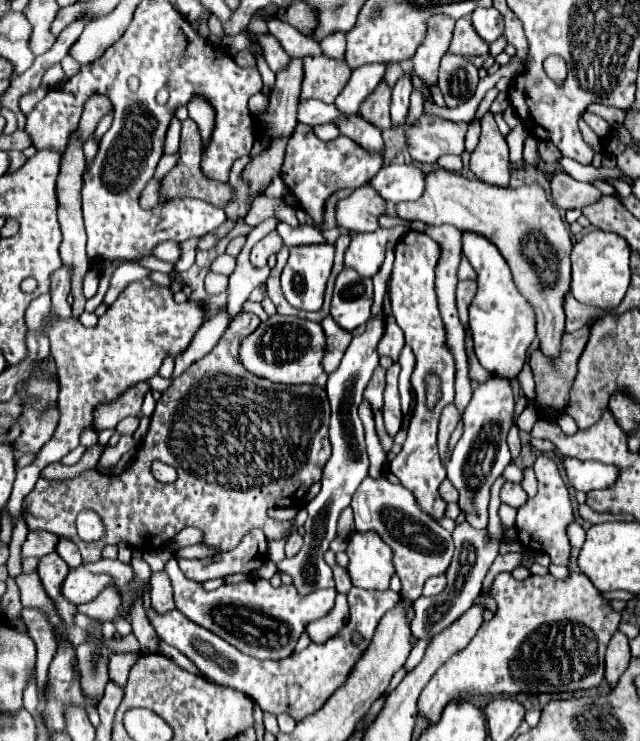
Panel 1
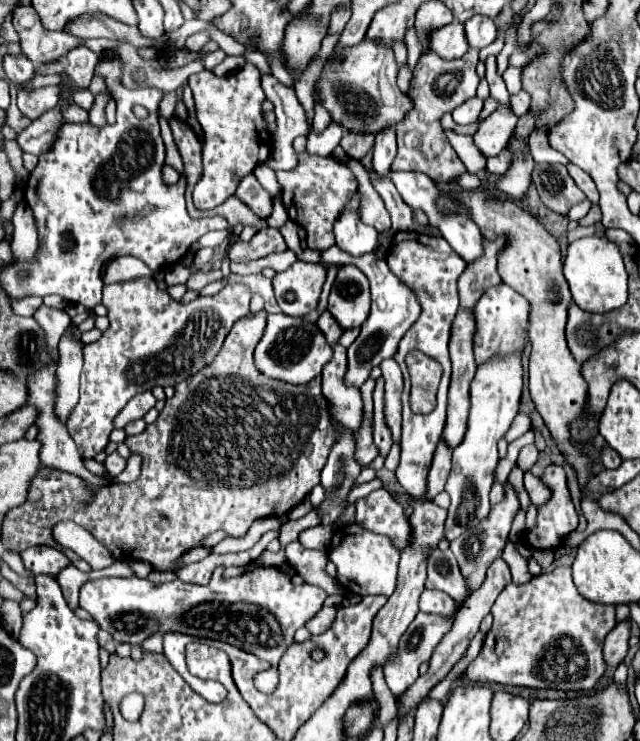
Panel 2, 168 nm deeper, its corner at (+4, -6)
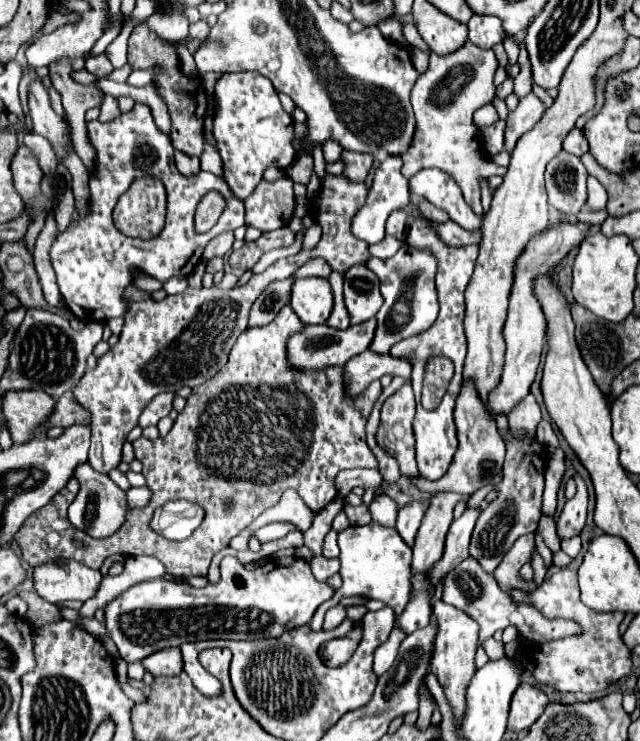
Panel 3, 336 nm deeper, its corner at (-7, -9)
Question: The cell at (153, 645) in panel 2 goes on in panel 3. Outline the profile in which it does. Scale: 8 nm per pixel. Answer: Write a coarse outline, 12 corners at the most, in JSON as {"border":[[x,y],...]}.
{"border":[[163,648],[143,660],[153,676],[183,670],[179,648]]}

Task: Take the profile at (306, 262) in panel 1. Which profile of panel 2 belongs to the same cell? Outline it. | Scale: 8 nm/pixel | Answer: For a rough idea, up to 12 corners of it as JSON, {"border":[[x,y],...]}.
{"border":[[296,261],[274,277],[280,309],[292,317],[318,305],[324,265]]}

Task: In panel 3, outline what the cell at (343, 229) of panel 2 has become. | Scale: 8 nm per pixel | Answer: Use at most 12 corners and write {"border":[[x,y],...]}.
{"border":[[401,156],[375,168],[351,232],[367,244],[385,238],[385,220],[407,208]]}

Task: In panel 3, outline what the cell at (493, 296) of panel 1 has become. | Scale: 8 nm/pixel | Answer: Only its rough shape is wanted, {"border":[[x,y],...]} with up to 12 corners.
{"border":[[425,168],[409,180],[413,196],[477,232],[481,216],[445,172]]}

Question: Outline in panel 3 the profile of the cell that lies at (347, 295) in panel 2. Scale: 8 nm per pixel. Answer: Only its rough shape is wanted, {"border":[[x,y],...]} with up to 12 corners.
{"border":[[363,264],[345,274],[351,324],[379,312],[379,278]]}

